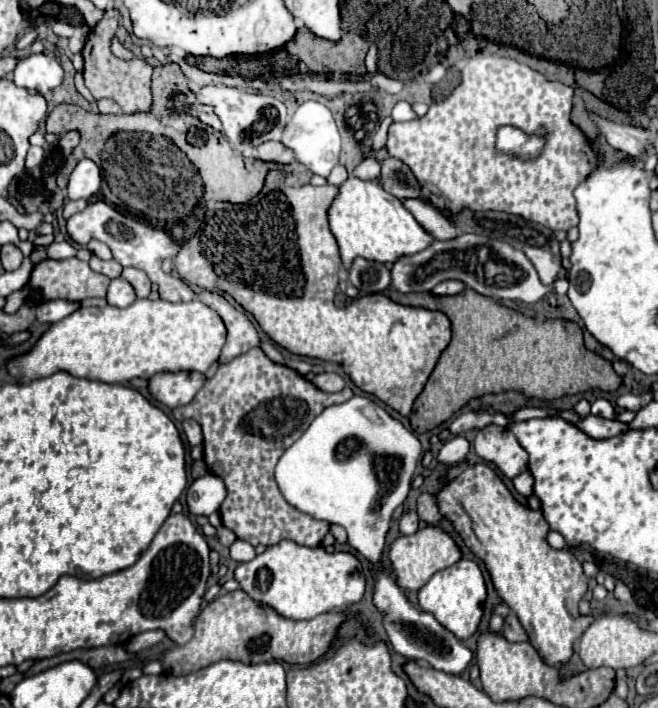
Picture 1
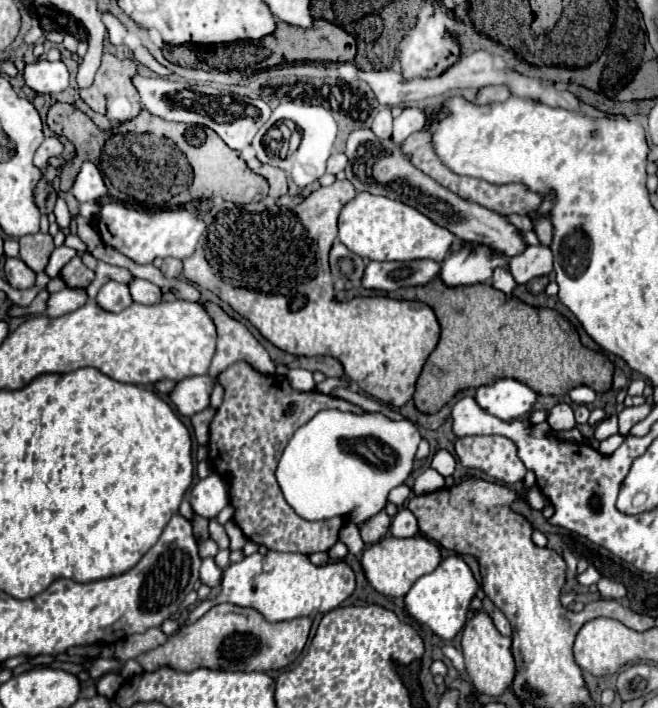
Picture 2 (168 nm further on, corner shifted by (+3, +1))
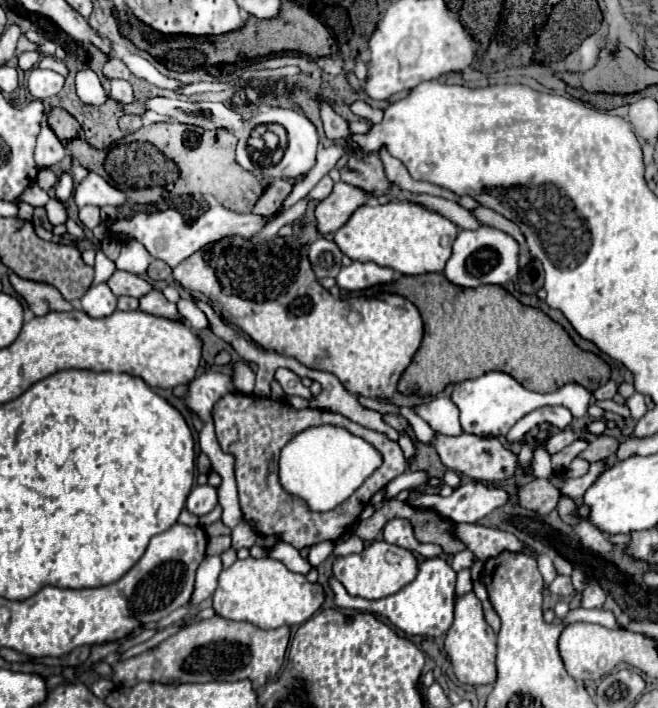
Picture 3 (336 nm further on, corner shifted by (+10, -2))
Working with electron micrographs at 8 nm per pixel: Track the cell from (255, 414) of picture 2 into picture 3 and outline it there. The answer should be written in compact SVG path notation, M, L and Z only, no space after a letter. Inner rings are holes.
M227 394L213 406L213 422L219 446L225 454L235 456L235 480L239 488L239 502L241 512L245 520L255 522L255 530L263 536L267 534L281 534L281 538L295 548L305 548L319 544L323 540L339 540L359 518L365 504L369 504L371 496L379 490L383 490L395 476L403 474L407 470L407 460L403 456L403 450L397 442L391 442L385 434L363 428L355 424L353 420L319 408L307 408L307 410L293 410L285 402L275 402L273 398L261 398L261 396L243 396L243 394ZM317 424L333 424L339 428L345 428L353 432L355 436L361 436L363 440L369 440L377 452L383 456L381 468L349 496L349 500L341 502L337 508L329 512L309 512L305 508L305 502L297 496L289 496L281 484L279 484L279 468L277 460L281 454L281 448L297 436L297 432L303 432L305 428L317 426Z

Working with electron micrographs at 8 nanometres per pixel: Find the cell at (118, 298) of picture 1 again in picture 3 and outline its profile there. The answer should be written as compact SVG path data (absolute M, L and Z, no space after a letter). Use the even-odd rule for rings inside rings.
M95 284L81 298L81 308L91 318L105 318L117 310L117 296L107 284Z

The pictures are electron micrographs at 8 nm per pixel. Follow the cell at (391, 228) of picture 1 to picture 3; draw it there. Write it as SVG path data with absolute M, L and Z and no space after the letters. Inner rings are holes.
M365 204L353 212L343 228L335 232L335 244L355 262L375 262L401 274L425 274L443 272L445 262L453 252L453 234L457 238L459 228L451 220L421 204Z

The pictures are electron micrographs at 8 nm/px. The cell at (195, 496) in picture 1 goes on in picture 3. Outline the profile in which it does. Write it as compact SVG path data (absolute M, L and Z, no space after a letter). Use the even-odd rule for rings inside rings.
M209 484L195 486L187 498L187 510L195 516L205 516L217 506L217 490Z

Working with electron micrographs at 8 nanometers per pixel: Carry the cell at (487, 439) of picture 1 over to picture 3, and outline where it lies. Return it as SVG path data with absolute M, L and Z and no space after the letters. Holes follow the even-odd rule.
M435 432L431 444L435 446L441 462L455 472L461 472L477 482L495 482L495 480L507 480L515 474L517 456L509 452L497 438L483 438L475 434L461 432L459 436L445 436L441 432Z

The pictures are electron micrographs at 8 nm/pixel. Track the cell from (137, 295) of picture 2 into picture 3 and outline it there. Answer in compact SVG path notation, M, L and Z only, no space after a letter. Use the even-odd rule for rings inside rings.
M153 290L147 296L143 296L139 300L139 310L153 314L153 316L161 316L167 320L175 320L175 322L185 322L185 318L179 314L177 306L173 302L169 302L161 292Z

